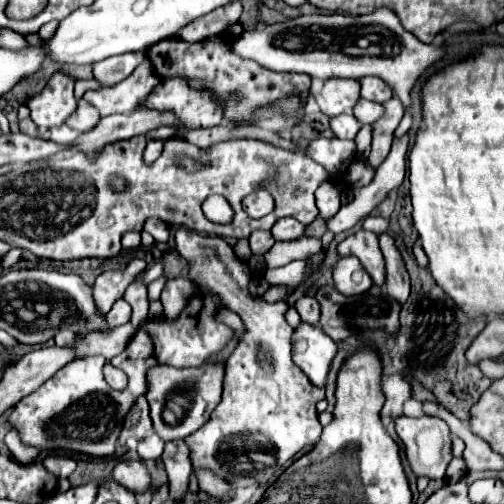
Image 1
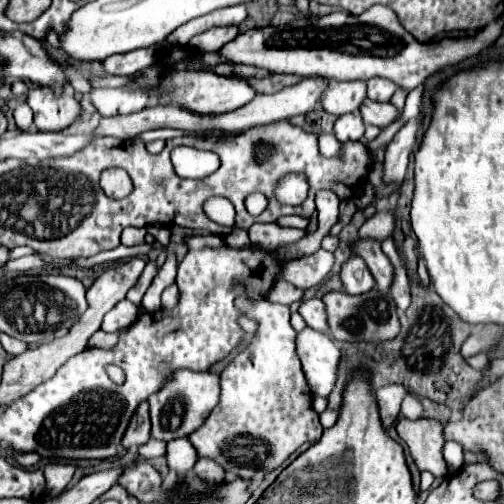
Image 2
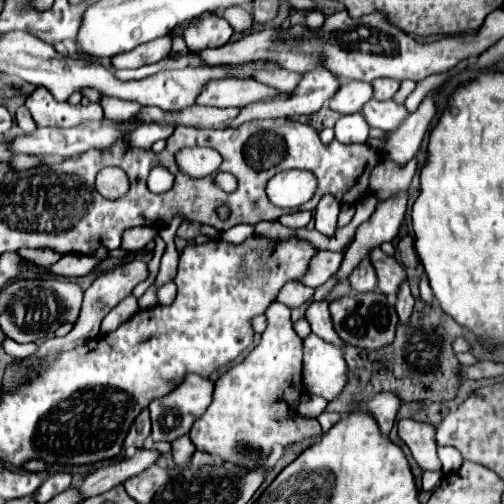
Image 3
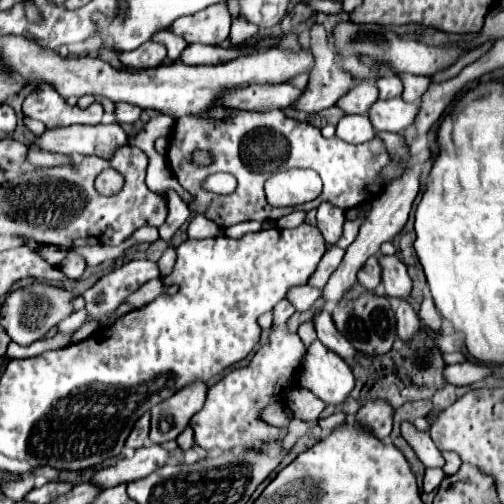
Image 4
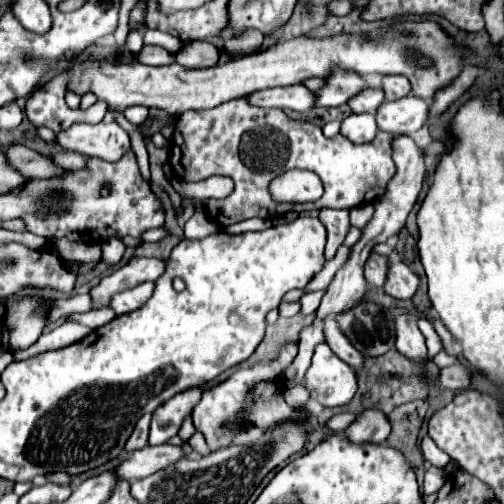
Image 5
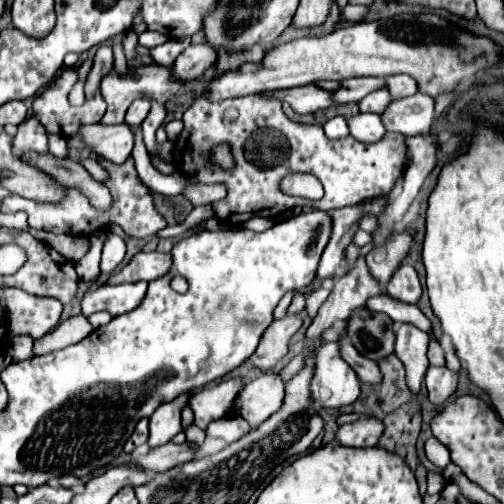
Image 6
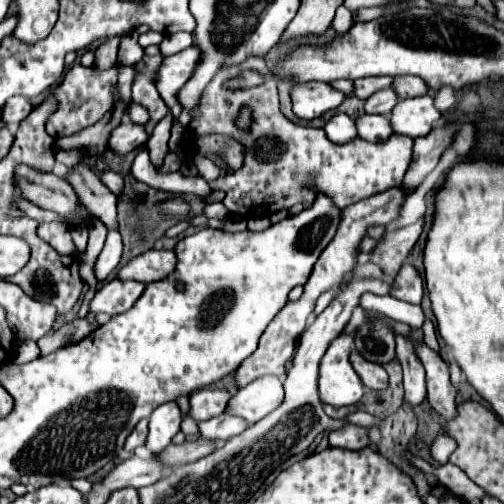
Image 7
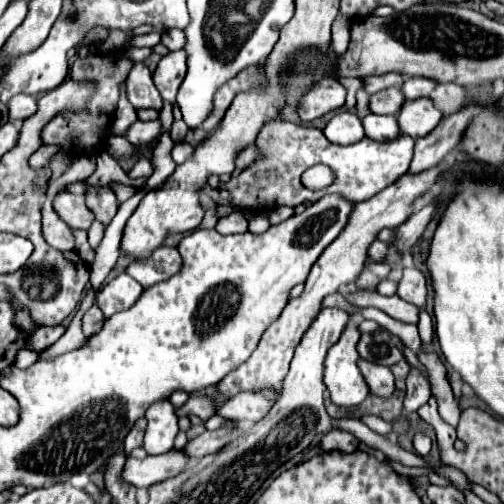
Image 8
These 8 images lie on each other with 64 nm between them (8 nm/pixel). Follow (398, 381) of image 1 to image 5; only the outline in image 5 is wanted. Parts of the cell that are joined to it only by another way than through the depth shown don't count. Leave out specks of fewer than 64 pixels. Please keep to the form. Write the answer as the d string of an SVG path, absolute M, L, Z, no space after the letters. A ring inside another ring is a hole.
M364 410L356 416L356 420L346 430L346 436L352 442L374 442L382 444L390 434L390 420L380 410Z

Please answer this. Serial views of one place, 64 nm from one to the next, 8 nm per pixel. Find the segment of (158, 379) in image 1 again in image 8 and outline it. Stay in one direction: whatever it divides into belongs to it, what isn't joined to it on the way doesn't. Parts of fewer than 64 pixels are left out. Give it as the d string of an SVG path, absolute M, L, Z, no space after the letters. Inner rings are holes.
M168 400L152 404L146 412L148 428L144 436L144 448L148 454L164 454L174 448L174 438L178 434L178 416Z

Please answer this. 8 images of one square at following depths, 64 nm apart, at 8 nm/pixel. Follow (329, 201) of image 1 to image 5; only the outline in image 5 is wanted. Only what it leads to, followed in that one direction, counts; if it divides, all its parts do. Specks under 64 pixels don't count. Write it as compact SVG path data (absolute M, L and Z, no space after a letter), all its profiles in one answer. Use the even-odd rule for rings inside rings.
M322 208L318 214L320 222L324 224L326 232L328 232L328 242L326 242L326 258L330 260L338 246L344 242L344 236L350 228L348 222L348 210L332 210L332 208Z

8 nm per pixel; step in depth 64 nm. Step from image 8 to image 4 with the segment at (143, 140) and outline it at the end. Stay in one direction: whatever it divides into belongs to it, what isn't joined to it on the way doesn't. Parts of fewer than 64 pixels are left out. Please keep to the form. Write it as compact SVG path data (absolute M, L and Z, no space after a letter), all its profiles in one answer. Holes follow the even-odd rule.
M76 124L76 126L66 126L66 128L46 128L44 134L40 134L32 144L40 150L66 154L66 156L74 156L78 152L82 156L96 154L96 156L110 158L112 152L116 152L116 148L128 144L128 136L118 124L96 124L96 126L78 126Z

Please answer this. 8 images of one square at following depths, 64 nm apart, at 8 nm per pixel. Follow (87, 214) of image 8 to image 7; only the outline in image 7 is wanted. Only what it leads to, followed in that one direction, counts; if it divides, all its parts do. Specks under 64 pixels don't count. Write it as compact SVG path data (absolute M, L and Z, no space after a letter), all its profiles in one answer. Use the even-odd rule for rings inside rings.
M16 166L14 170L20 194L40 208L54 210L58 214L70 214L76 210L78 196L74 188L58 178L54 172L42 172L30 166Z

